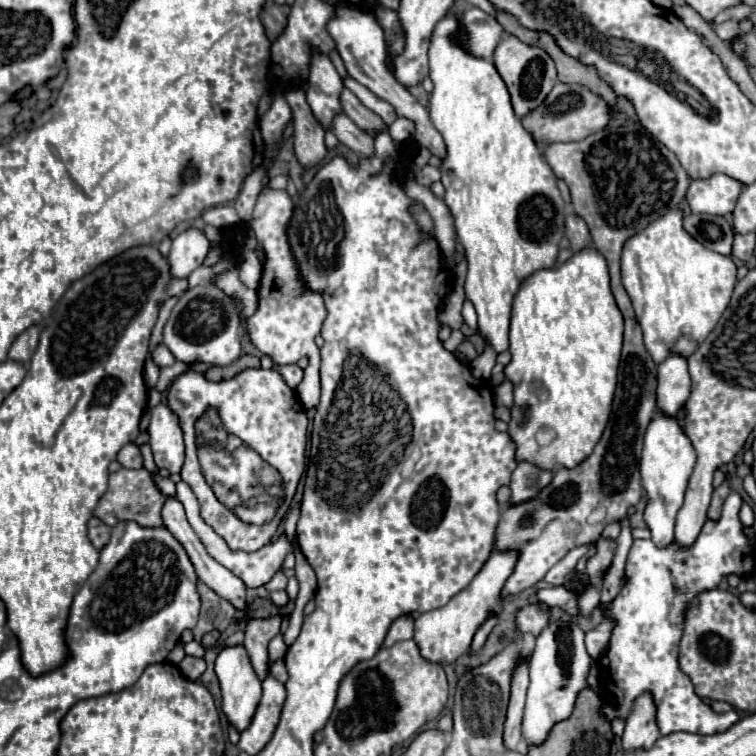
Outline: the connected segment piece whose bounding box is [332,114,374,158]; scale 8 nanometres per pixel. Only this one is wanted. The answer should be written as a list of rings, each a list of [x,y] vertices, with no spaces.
[[[338,114],[332,122],[332,132],[338,136],[338,140],[348,146],[352,152],[356,152],[360,158],[372,158],[374,154],[374,138],[360,130],[346,114]]]

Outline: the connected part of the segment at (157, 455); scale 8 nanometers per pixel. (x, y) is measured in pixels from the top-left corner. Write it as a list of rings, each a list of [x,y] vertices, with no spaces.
[[[166,404],[150,408],[150,446],[158,468],[180,468],[184,462],[184,440],[178,418]]]

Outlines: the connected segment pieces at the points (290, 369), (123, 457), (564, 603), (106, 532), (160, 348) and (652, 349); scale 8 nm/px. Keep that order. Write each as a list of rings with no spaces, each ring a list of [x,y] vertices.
[[[290,364],[290,366],[278,366],[278,372],[284,376],[286,384],[290,384],[290,388],[296,388],[300,382],[302,382],[302,368],[296,366],[296,364]]]
[[[126,444],[126,446],[118,452],[118,462],[120,462],[124,468],[132,468],[132,470],[142,468],[140,448],[138,448],[136,444]]]
[[[540,586],[540,588],[536,588],[534,596],[540,598],[548,606],[560,606],[562,610],[566,610],[572,616],[578,614],[578,610],[576,610],[576,596],[566,592],[566,588],[562,588],[562,586],[558,586],[558,588]]]
[[[92,518],[92,520],[88,522],[88,538],[90,538],[90,542],[92,542],[92,546],[94,546],[96,550],[102,550],[102,548],[108,544],[110,532],[112,532],[112,528],[106,526],[106,524],[104,524],[102,520],[98,520],[98,518]]]
[[[158,344],[158,346],[156,346],[156,350],[152,352],[152,358],[154,358],[154,362],[156,362],[160,368],[164,368],[164,366],[172,366],[172,364],[176,362],[174,354],[172,354],[164,344]]]
[[[674,210],[624,244],[622,284],[642,326],[644,346],[654,364],[662,364],[672,354],[690,358],[698,344],[706,340],[730,302],[736,284],[736,264],[730,256],[710,252],[698,240],[686,236],[682,214]]]

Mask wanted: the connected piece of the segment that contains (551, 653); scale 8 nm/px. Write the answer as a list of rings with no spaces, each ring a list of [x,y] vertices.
[[[568,614],[556,618],[538,634],[530,656],[530,688],[522,720],[522,734],[528,744],[540,744],[558,720],[566,720],[566,716],[570,716],[576,694],[586,688],[586,676],[592,662],[594,660],[584,648],[584,630],[576,618]]]

